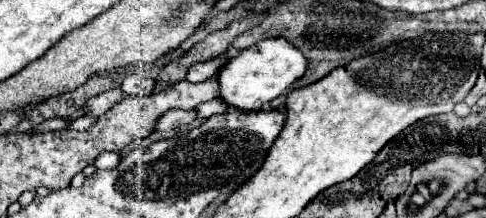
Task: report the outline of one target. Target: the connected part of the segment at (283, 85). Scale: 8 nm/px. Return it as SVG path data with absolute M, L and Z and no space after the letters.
M265 38L259 40L255 46L239 52L229 60L227 66L219 72L219 86L221 98L241 110L259 112L267 102L281 96L295 80L299 80L307 70L309 60L301 54L297 46L293 46L287 38Z

